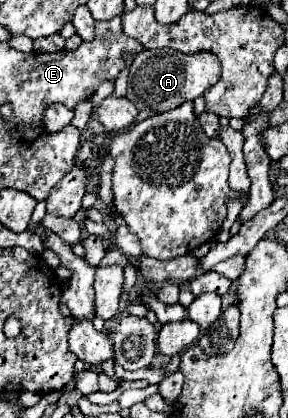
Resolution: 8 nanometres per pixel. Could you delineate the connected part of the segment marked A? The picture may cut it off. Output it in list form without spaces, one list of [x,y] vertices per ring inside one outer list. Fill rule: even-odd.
[[[152,49],[142,51],[130,65],[128,93],[126,97],[136,105],[136,109],[152,109],[156,113],[172,111],[184,101],[192,101],[202,95],[208,87],[216,85],[220,79],[220,61],[212,53],[184,55],[172,49]]]

